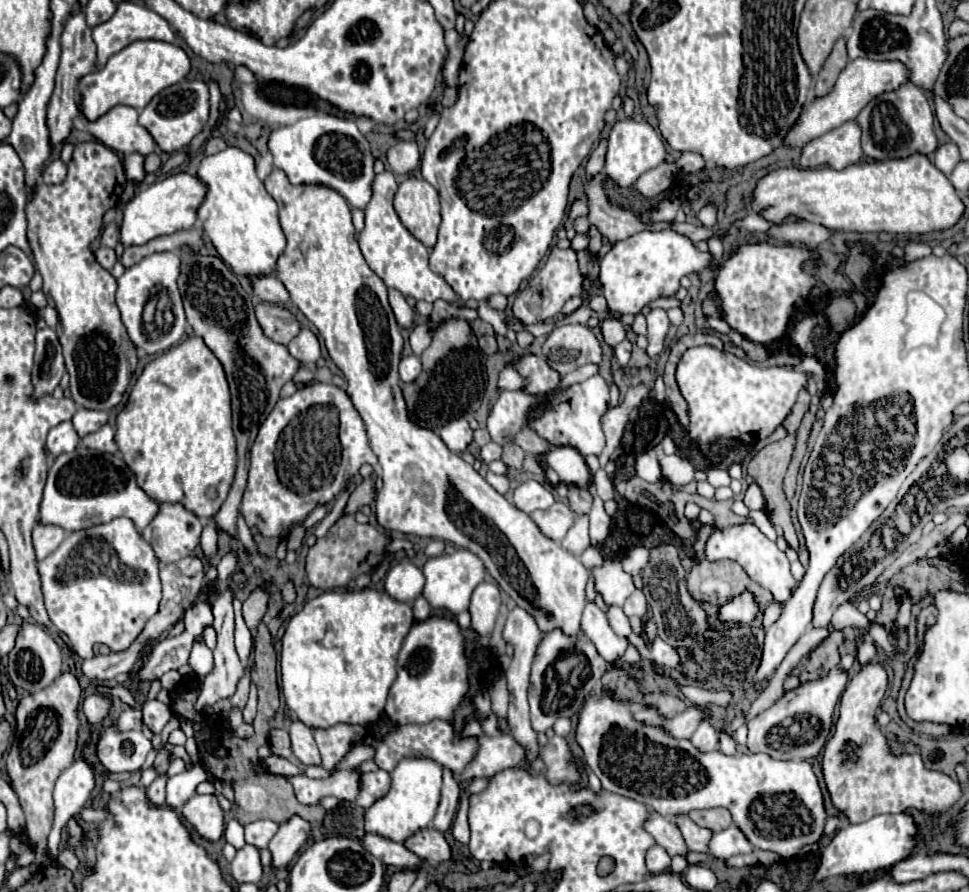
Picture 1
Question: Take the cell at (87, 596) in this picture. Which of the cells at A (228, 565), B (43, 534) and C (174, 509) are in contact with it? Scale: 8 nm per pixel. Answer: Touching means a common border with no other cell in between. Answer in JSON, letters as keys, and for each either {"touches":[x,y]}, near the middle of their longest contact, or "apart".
{"A":"apart","B":{"touches":[54,550]},"C":{"touches":[151,546]}}

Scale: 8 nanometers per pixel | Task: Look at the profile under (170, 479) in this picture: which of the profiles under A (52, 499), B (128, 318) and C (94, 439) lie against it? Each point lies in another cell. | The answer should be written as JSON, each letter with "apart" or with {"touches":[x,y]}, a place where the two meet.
{"A":{"touches":[136,478]},"B":{"touches":[169,348]},"C":{"touches":[114,440]}}

